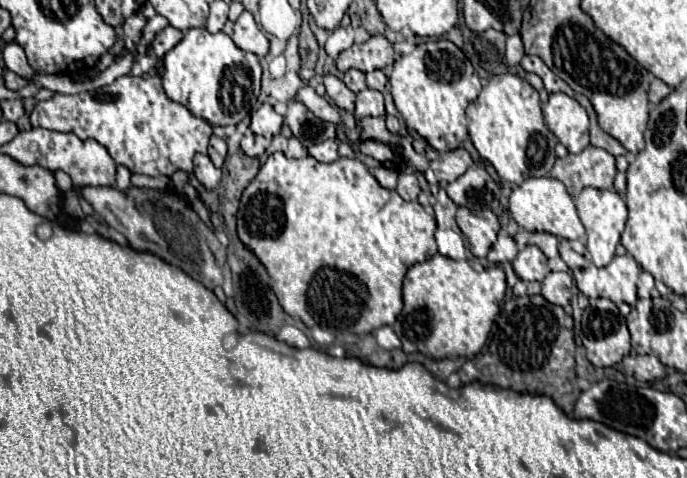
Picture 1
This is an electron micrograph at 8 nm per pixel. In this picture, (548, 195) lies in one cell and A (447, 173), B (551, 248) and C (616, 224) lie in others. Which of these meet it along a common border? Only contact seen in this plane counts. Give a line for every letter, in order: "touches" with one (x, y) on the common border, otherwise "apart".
A: apart
B: touches (543, 231)
C: touches (579, 218)

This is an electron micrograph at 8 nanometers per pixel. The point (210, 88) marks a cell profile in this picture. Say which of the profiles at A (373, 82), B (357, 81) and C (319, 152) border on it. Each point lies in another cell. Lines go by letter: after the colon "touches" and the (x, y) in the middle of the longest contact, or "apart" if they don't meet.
A: apart
B: apart
C: apart

